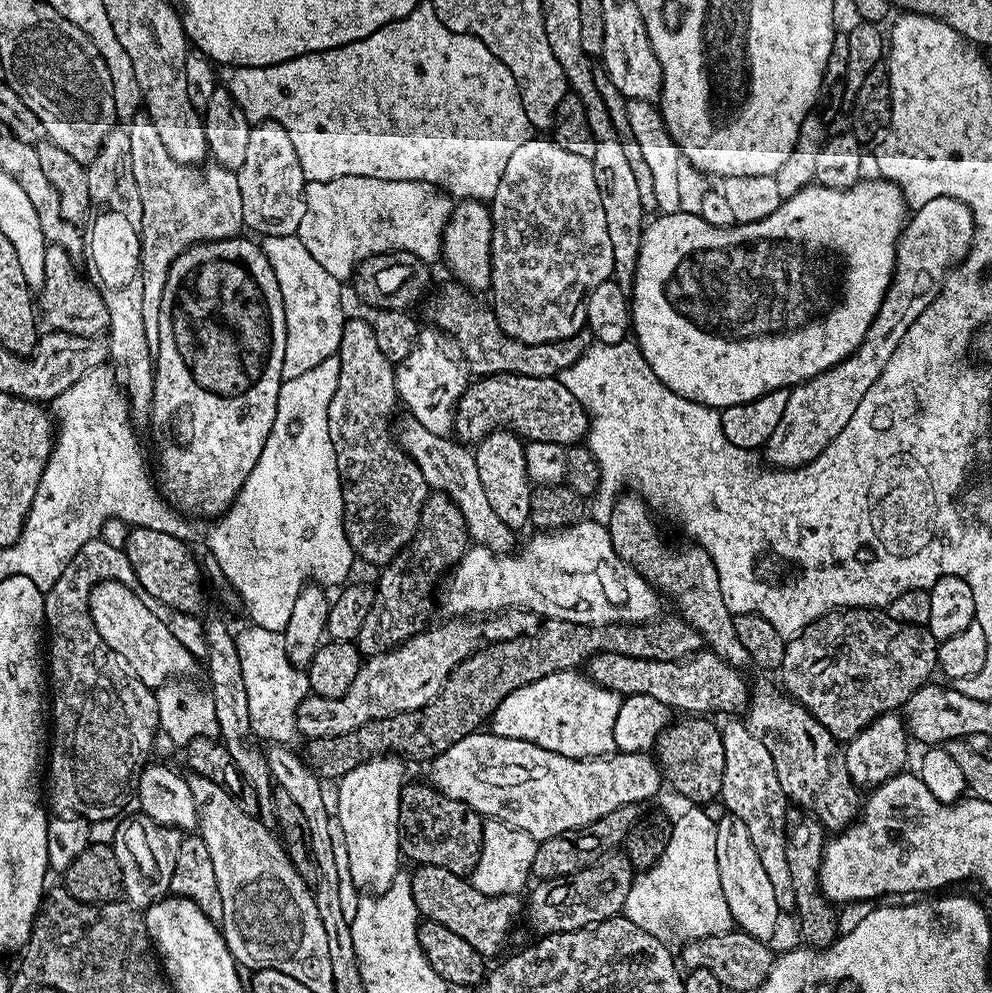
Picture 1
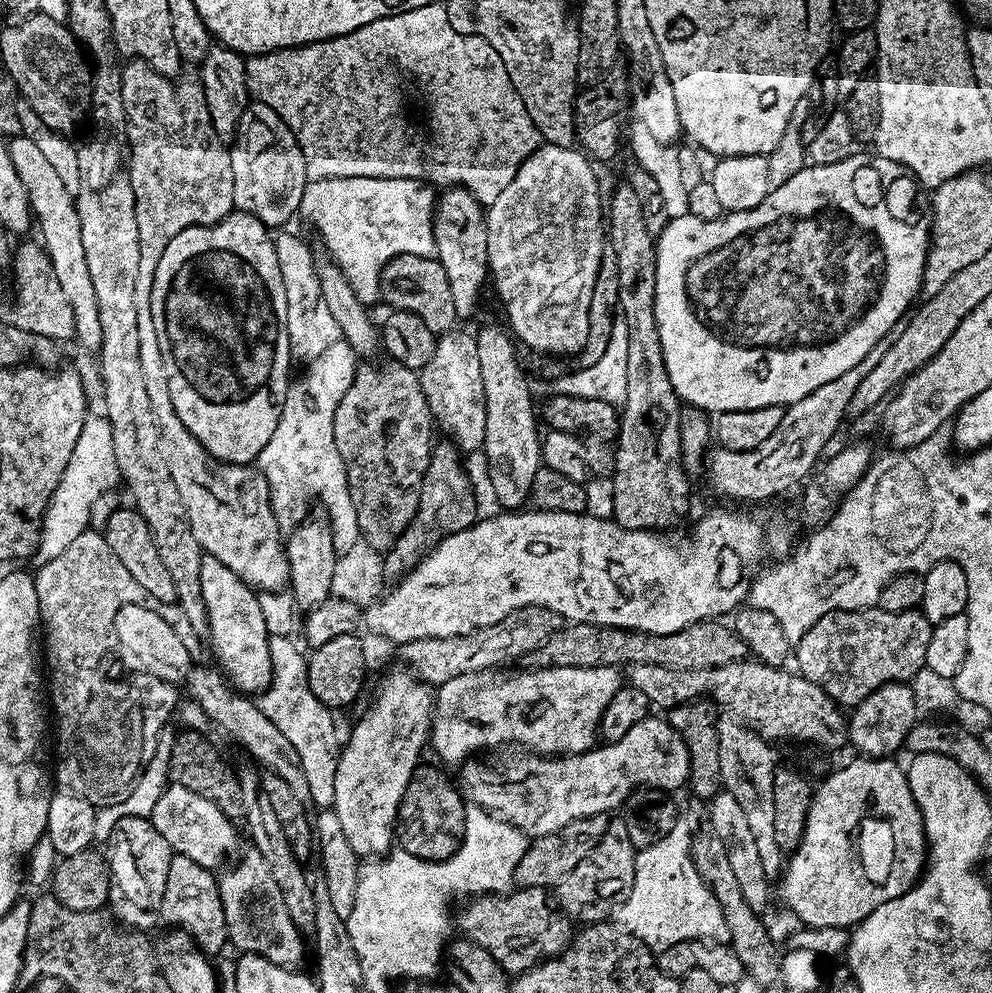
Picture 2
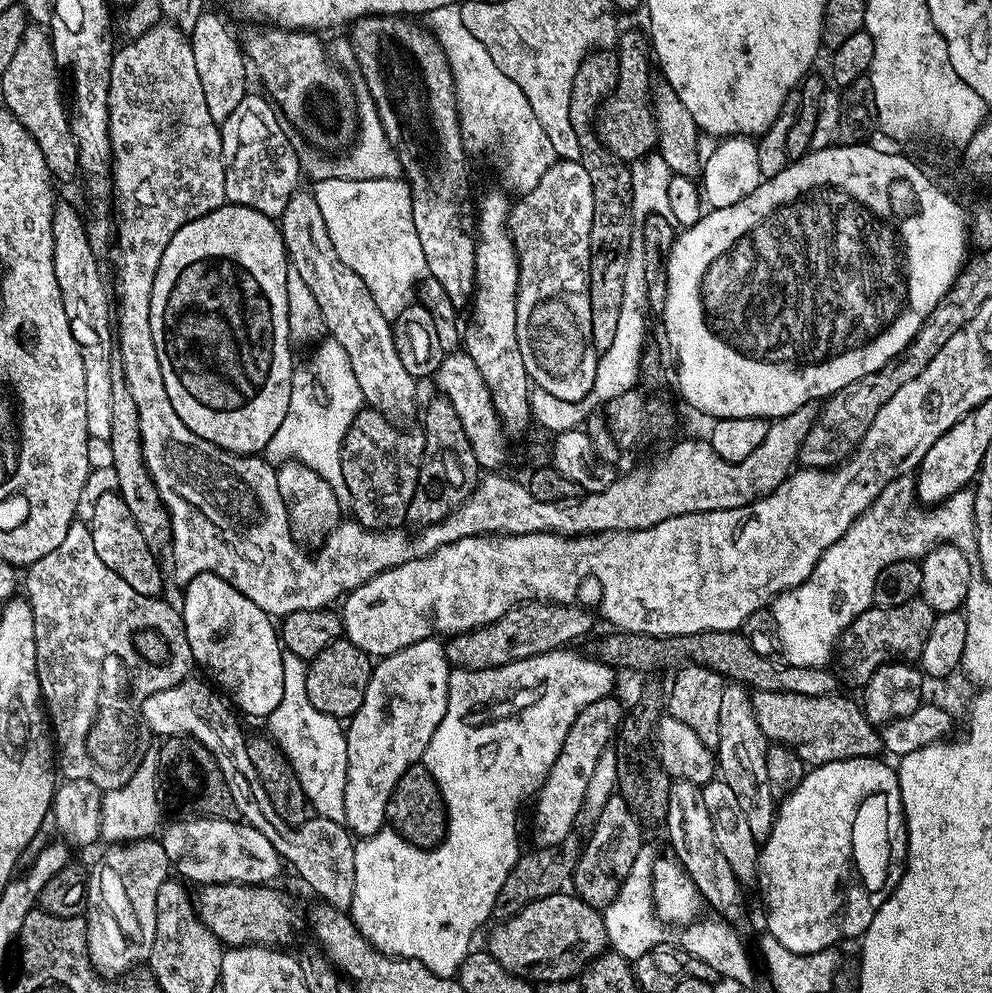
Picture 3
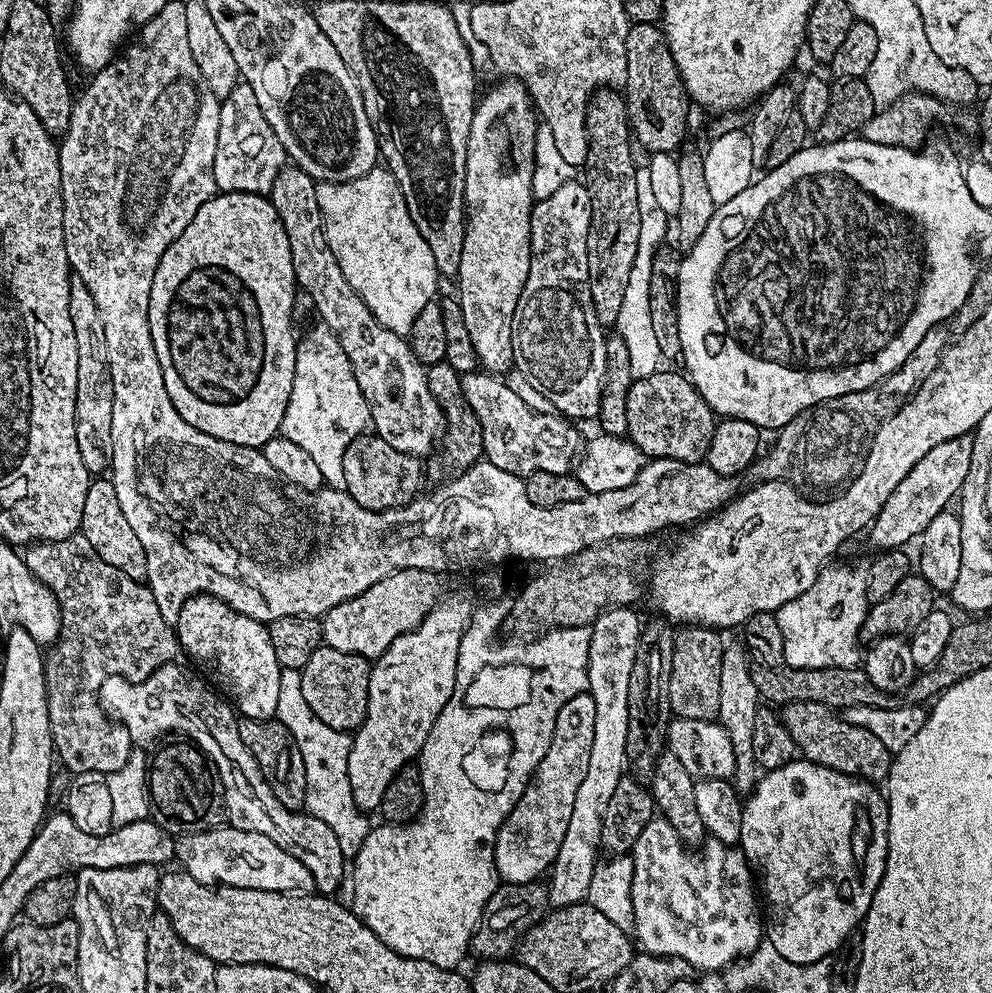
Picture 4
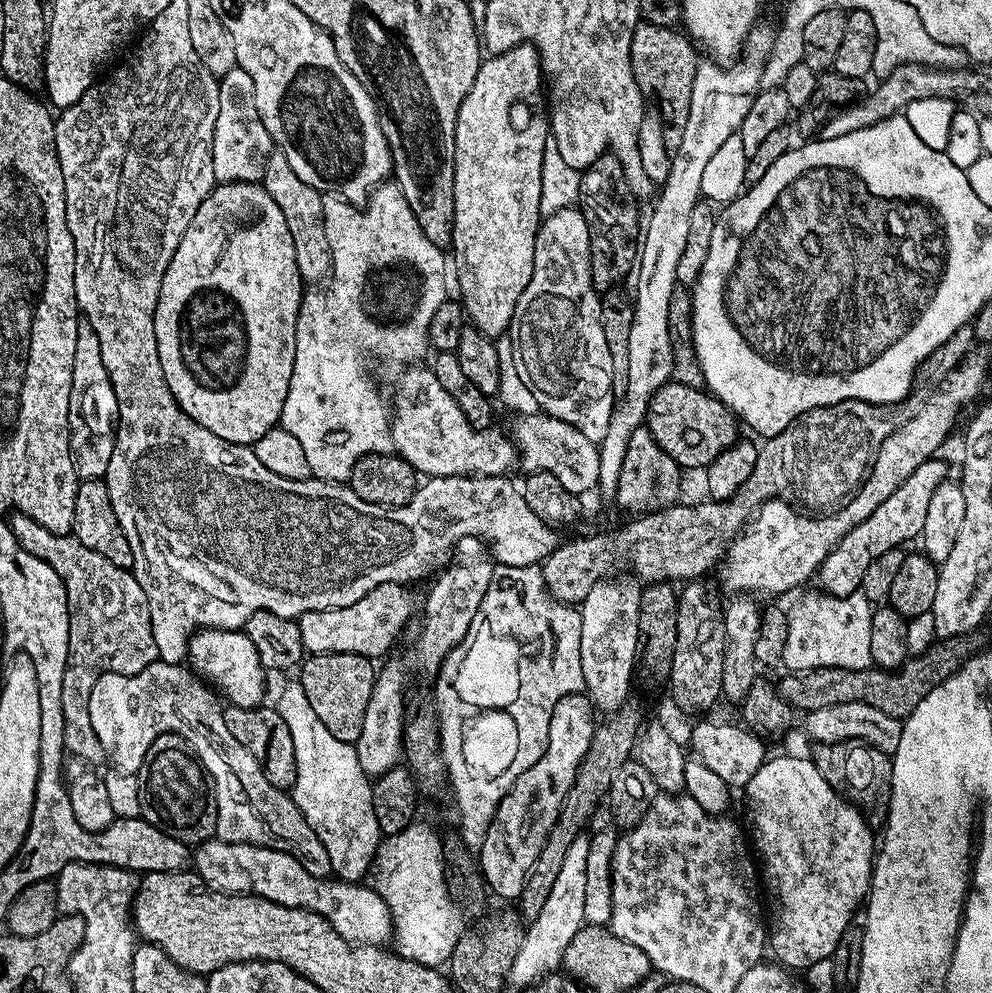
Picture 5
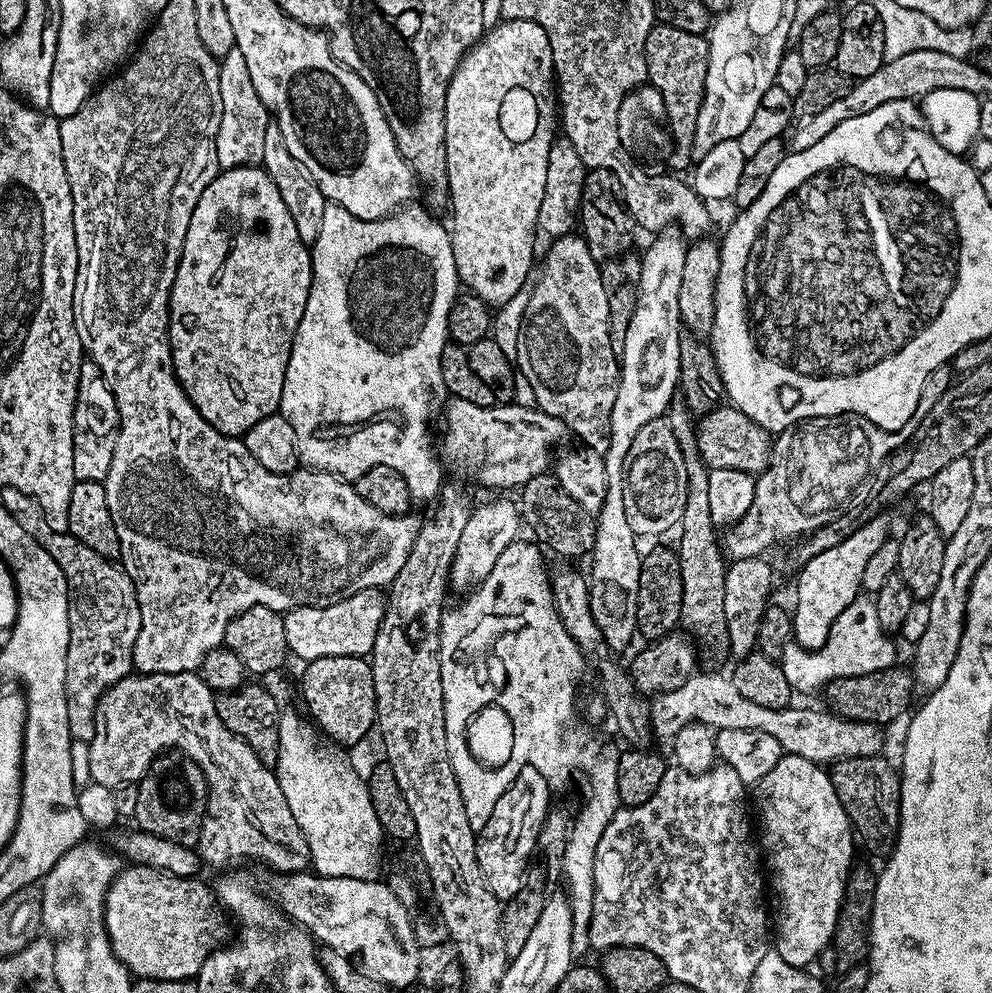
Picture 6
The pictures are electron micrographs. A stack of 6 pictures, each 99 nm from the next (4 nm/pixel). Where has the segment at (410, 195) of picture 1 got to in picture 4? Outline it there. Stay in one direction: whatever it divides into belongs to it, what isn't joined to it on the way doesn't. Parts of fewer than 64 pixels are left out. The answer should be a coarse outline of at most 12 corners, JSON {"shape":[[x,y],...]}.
{"shape":[[387,167],[316,186],[324,237],[407,337],[438,273]]}

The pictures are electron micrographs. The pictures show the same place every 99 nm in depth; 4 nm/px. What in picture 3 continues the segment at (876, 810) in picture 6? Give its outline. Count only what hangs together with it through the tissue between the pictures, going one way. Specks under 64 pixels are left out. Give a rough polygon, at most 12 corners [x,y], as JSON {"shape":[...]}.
{"shape":[[753,691],[769,741],[815,766],[882,752],[841,694]]}

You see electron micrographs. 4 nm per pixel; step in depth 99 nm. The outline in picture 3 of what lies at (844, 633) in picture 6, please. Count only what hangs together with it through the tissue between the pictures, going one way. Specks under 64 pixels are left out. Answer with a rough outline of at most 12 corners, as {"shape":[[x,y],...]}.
{"shape":[[898,479],[772,601],[783,659],[825,667],[875,579],[971,549],[975,491],[925,510]]}

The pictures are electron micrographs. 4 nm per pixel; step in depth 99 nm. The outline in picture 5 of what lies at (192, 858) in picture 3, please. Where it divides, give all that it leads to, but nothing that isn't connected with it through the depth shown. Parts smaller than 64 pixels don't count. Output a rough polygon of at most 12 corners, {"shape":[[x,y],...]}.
{"shape":[[205,840],[209,889],[261,896],[384,946],[392,915],[371,886],[315,877],[294,856]]}

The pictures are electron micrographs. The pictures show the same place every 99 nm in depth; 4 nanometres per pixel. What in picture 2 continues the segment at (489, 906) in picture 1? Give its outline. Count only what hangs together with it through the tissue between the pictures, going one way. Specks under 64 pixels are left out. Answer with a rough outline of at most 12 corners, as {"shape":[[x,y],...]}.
{"shape":[[542,888],[473,899],[458,928],[509,974],[560,955],[573,921]]}

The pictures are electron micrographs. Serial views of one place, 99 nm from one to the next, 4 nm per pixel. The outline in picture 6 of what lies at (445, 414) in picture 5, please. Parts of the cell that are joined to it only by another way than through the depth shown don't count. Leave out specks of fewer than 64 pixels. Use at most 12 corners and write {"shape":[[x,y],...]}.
{"shape":[[447,401],[443,459],[488,488],[545,475],[563,422]]}

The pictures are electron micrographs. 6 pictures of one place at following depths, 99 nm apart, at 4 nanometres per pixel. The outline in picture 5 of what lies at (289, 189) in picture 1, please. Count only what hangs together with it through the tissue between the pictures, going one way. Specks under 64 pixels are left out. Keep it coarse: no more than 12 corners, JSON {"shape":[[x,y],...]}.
{"shape":[[239,66],[219,77],[214,174],[263,181],[274,145]]}

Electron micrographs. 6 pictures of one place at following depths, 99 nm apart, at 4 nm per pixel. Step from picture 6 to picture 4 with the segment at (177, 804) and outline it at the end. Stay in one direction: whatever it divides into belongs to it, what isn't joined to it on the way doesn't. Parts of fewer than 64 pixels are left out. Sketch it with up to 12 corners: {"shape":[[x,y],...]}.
{"shape":[[187,738],[151,753],[151,819],[187,834],[225,823],[219,770]]}

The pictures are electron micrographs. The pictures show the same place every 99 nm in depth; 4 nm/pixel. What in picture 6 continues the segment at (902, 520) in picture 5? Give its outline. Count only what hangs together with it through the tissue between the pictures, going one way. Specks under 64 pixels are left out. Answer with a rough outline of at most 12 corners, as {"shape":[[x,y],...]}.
{"shape":[[876,516],[803,561],[795,643],[820,648],[890,537]]}

